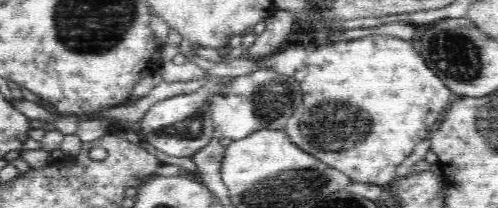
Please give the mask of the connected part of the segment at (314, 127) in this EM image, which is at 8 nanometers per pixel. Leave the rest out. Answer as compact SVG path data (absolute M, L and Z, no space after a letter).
M366 36L348 42L310 48L303 44L288 44L281 50L266 58L250 58L237 52L233 56L222 59L221 62L210 62L200 58L193 52L193 44L183 39L180 44L170 46L176 48L178 54L186 57L190 63L198 65L208 74L217 79L229 79L258 72L262 68L290 75L298 82L303 91L302 105L288 118L284 132L290 142L299 150L311 154L328 164L331 168L340 170L353 182L367 182L380 187L388 182L396 181L396 168L412 154L412 150L425 138L443 118L444 112L450 106L452 92L445 86L442 79L427 68L426 62L412 44L394 36Z

